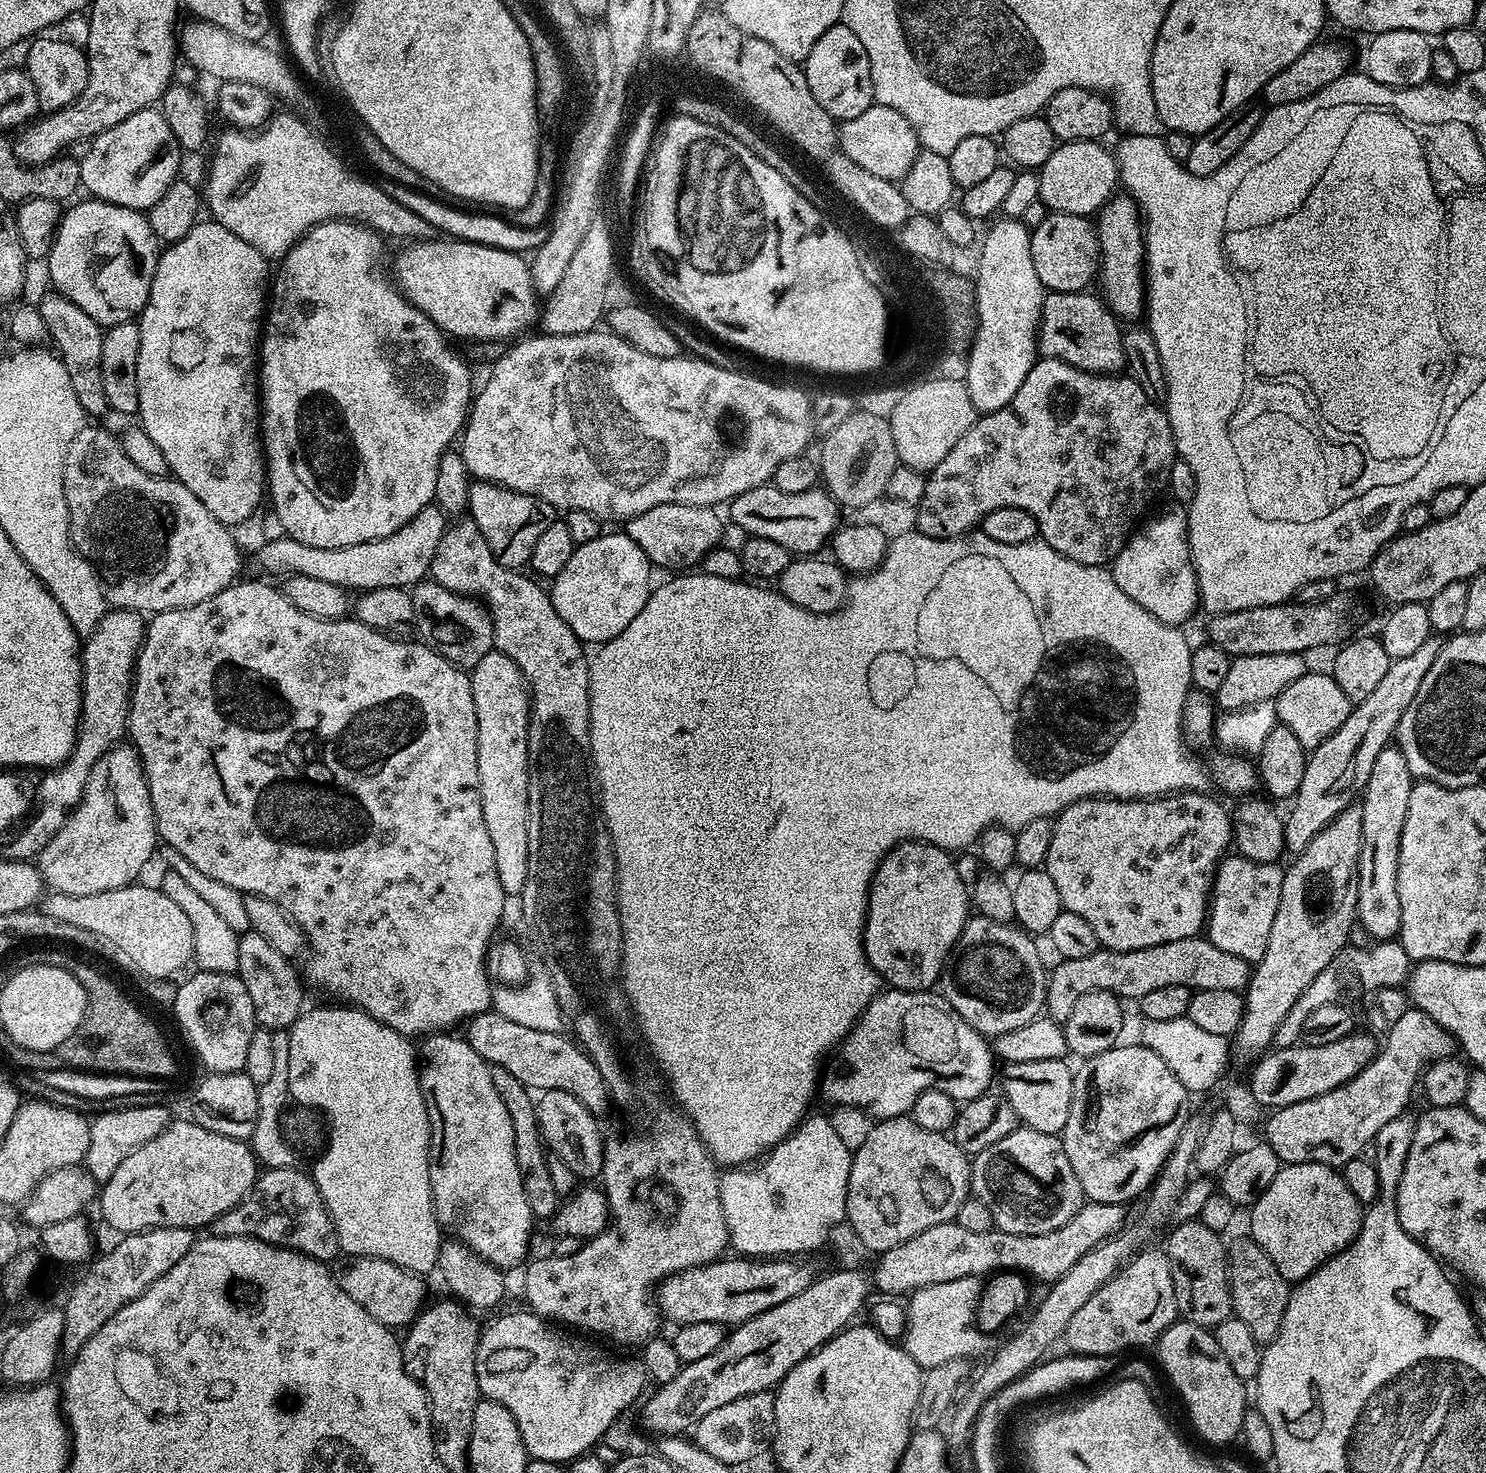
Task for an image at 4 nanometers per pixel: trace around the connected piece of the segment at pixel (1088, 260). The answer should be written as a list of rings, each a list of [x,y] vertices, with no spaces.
[[[1049,212],[1042,226],[1031,229],[1030,258],[1034,258],[1034,270],[1048,292],[1082,292],[1088,283],[1097,279],[1100,270],[1100,239],[1096,236],[1095,223],[1089,217],[1078,214]]]

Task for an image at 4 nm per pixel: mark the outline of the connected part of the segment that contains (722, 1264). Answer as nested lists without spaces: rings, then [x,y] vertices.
[[[721,1258],[697,1268],[687,1268],[660,1281],[654,1302],[661,1317],[665,1321],[673,1320],[676,1326],[690,1322],[737,1326],[801,1294],[818,1276],[808,1258],[728,1259]]]

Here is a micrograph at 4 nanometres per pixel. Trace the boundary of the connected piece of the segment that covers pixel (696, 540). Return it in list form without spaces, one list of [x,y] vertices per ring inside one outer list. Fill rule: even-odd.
[[[663,504],[654,506],[637,516],[631,516],[626,521],[626,535],[646,554],[649,564],[660,568],[676,568],[672,570],[692,570],[703,561],[710,550],[721,543],[724,536],[725,521],[715,507],[703,504]],[[724,523],[724,524],[723,524]],[[660,567],[660,568],[659,568]]]

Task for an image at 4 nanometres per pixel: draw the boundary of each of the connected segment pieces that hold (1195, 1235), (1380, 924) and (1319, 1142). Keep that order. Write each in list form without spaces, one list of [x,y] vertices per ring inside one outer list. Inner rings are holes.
[[[1199,1219],[1177,1223],[1168,1236],[1168,1261],[1174,1278],[1177,1313],[1183,1319],[1214,1330],[1233,1315],[1232,1287],[1228,1281],[1228,1253],[1225,1237],[1201,1224]]]
[[[1387,746],[1378,758],[1374,758],[1374,770],[1370,770],[1370,778],[1359,801],[1362,810],[1362,850],[1356,879],[1356,919],[1359,927],[1364,927],[1377,941],[1391,940],[1400,930],[1402,906],[1398,906],[1398,850],[1413,783],[1414,777],[1406,766],[1406,758],[1402,758],[1402,750]]]
[[[1411,1006],[1400,1017],[1391,1021],[1382,1047],[1375,1058],[1364,1067],[1350,1082],[1322,1094],[1318,1098],[1306,1098],[1306,1102],[1294,1102],[1294,1106],[1275,1109],[1264,1124],[1263,1139],[1278,1154],[1284,1164],[1324,1164],[1328,1168],[1343,1169],[1346,1162],[1357,1159],[1364,1147],[1375,1141],[1378,1130],[1398,1118],[1408,1107],[1412,1090],[1416,1090],[1418,1081],[1425,1068],[1431,1062],[1455,1057],[1458,1052],[1456,1039],[1447,1032],[1434,1018],[1430,1018],[1420,1008]]]

